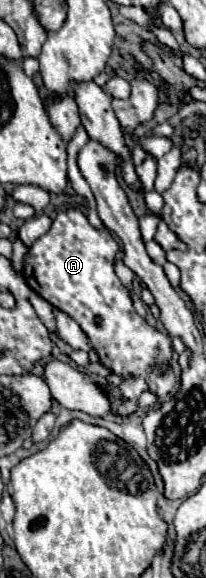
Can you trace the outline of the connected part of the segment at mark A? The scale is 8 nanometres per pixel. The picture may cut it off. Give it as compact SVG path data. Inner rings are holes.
M70 208L66 212L58 212L52 228L28 248L22 274L34 292L80 324L100 362L112 374L122 378L120 392L124 400L114 414L130 416L138 410L138 398L144 392L164 398L178 386L178 382L154 372L160 360L172 358L172 338L136 314L126 288L114 274L116 252L118 242L108 230L94 228L80 210Z

